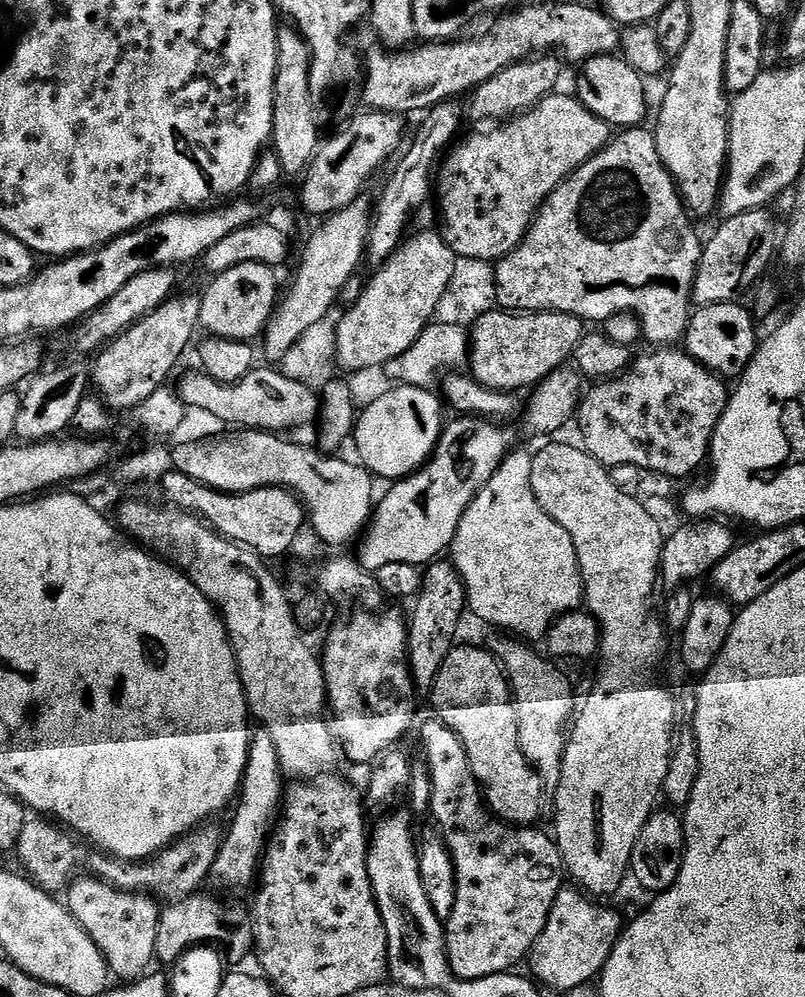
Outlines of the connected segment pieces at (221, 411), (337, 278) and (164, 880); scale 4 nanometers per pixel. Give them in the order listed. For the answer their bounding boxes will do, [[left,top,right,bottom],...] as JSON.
[[178,367,320,434],[262,199,374,362],[14,814,223,902]]

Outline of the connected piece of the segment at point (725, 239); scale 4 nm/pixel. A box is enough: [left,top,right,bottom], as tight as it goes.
[692,208,778,308]

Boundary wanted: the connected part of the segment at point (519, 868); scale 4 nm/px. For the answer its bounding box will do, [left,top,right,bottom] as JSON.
[420,718,566,980]

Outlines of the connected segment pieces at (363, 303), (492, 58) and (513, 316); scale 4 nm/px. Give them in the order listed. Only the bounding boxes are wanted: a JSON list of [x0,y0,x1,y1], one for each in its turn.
[[336,231,458,374],[363,4,621,114],[467,310,586,393]]

